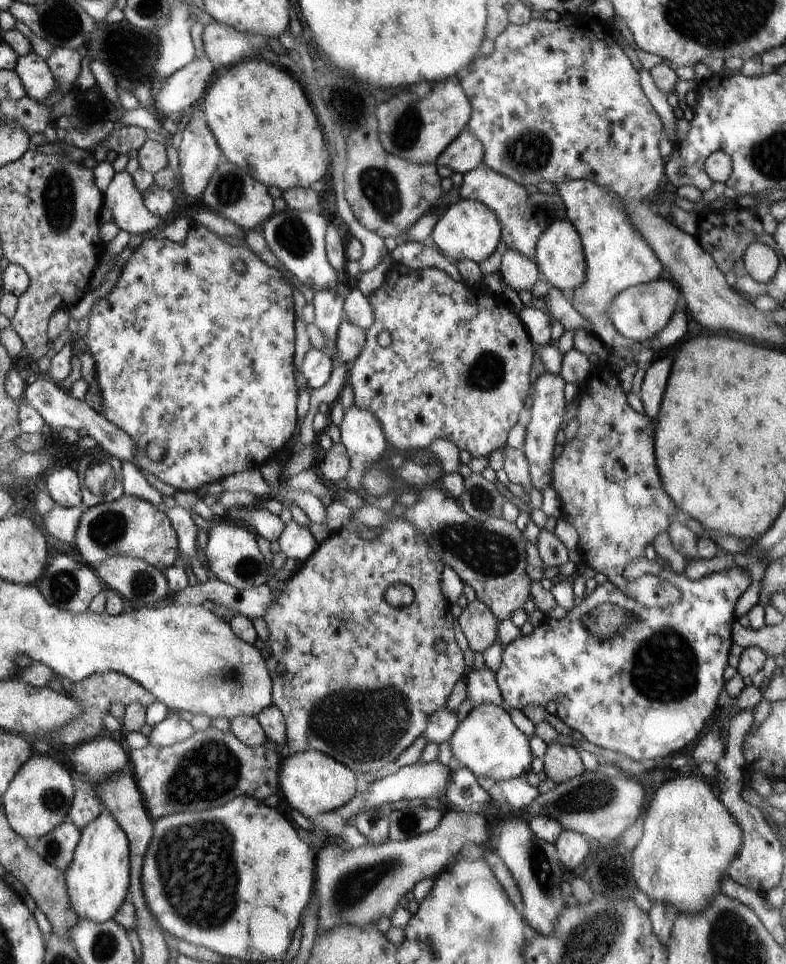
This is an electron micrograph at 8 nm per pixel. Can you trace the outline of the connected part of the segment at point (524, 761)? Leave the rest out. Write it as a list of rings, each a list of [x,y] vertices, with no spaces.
[[[492,703],[477,704],[464,711],[459,725],[449,738],[452,761],[465,766],[474,776],[485,776],[492,780],[508,780],[530,770],[532,754],[529,739],[512,723],[510,715]]]

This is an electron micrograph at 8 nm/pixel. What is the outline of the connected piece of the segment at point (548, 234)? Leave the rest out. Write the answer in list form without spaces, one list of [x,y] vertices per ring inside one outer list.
[[[567,220],[550,223],[538,239],[535,263],[538,270],[546,276],[550,287],[556,287],[563,294],[569,295],[580,288],[586,280],[586,259],[578,231]]]

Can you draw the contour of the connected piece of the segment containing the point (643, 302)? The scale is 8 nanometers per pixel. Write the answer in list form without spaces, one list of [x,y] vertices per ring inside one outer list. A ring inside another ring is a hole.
[[[661,278],[654,282],[636,285],[615,296],[613,303],[609,304],[607,317],[624,338],[642,343],[652,336],[656,336],[669,323],[678,306],[676,301],[678,296],[680,296],[678,286],[674,282]]]

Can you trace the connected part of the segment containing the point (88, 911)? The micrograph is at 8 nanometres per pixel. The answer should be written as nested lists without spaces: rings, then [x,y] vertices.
[[[101,813],[81,830],[81,839],[71,865],[63,872],[71,907],[78,920],[103,923],[113,918],[128,900],[130,867],[129,840],[113,815]]]

